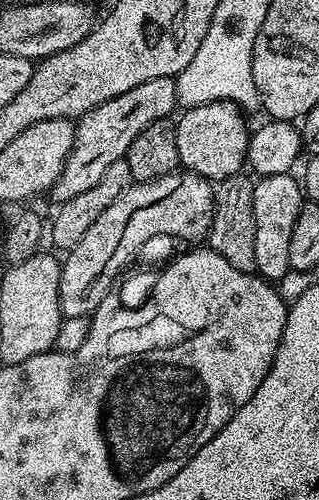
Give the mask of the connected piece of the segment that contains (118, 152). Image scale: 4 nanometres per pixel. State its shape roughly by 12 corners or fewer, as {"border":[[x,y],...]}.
{"border":[[174,77],[149,79],[78,118],[61,171],[89,191],[150,124],[176,112]]}

